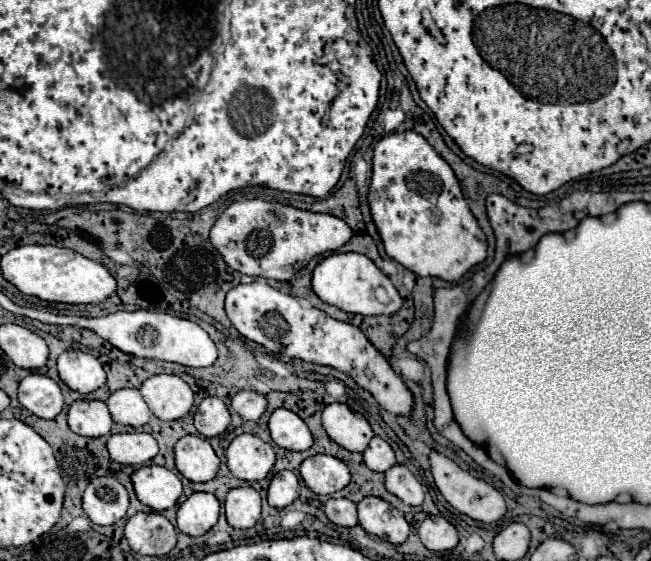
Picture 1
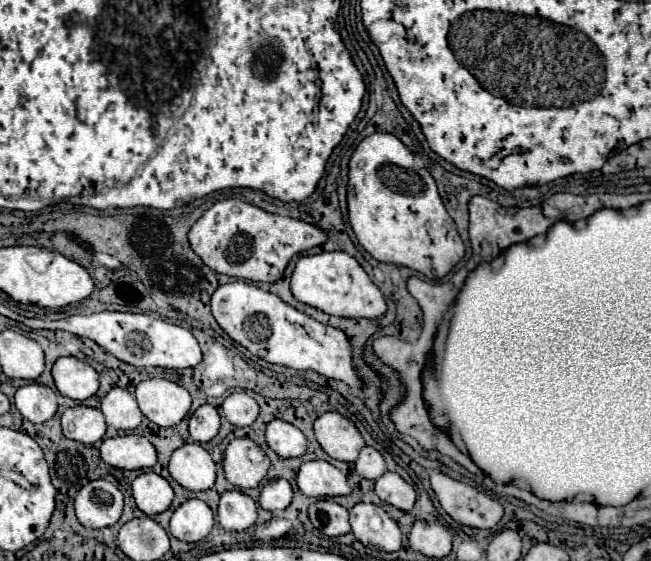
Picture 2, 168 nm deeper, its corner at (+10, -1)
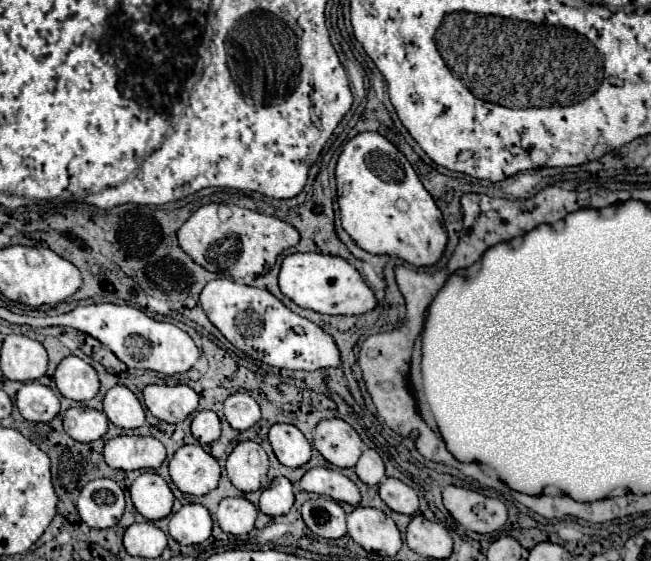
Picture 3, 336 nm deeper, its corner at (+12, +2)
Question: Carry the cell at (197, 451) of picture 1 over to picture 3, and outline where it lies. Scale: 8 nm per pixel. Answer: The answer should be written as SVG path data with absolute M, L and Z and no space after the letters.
M198 443L180 447L170 461L170 477L186 495L206 495L220 479L218 461Z

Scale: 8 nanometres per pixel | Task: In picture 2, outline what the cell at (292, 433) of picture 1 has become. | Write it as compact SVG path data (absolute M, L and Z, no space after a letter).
M272 420L266 426L266 442L268 446L282 458L302 456L306 452L304 434L290 422Z

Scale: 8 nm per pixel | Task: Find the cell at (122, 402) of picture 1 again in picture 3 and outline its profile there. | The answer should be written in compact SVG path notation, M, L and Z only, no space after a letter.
M124 385L112 387L104 397L104 413L108 419L122 429L138 429L146 423L144 407L138 397Z

